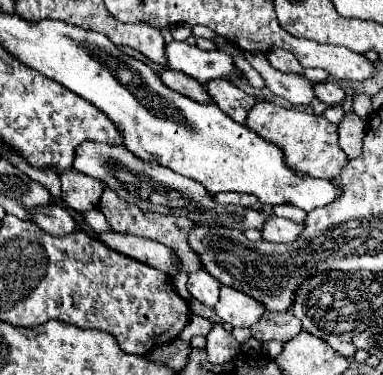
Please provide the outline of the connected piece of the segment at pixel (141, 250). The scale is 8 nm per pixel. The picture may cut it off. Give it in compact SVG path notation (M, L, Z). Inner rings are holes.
M105 232L97 236L99 242L105 242L105 246L135 258L143 264L155 266L157 270L163 270L167 274L175 274L175 264L177 258L175 254L171 254L169 248L161 246L159 242L153 242L149 238L141 238L141 236L133 236L133 234L115 234L115 232Z

